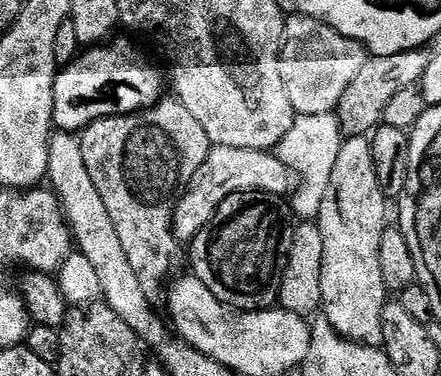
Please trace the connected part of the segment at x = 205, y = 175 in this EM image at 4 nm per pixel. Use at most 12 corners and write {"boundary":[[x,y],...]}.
{"boundary":[[210,146],[177,231],[193,240],[227,197],[277,193],[268,150]]}

